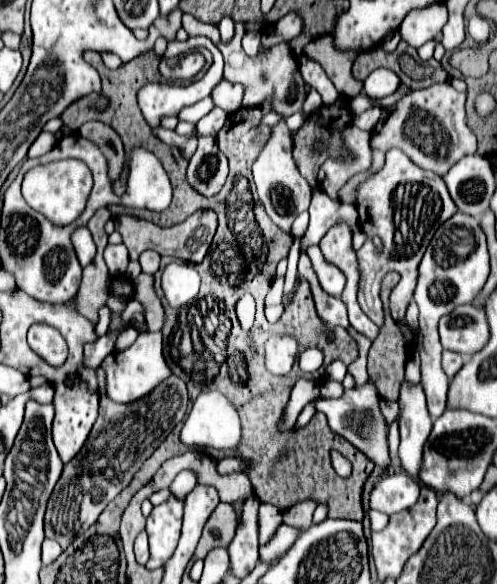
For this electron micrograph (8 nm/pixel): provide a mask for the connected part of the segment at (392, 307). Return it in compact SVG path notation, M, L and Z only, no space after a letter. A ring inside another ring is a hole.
M389 149L385 153L383 169L377 173L369 173L367 179L357 187L355 205L359 211L361 231L367 235L367 241L357 251L357 259L361 265L359 303L375 325L383 325L383 307L379 299L381 279L385 273L397 271L401 279L389 295L389 311L395 321L403 321L407 305L413 299L413 285L417 283L417 265L429 245L429 239L441 223L445 223L457 213L457 207L453 205L453 199L447 193L445 181L439 175L413 165L413 161L409 161L409 157L401 153L401 149ZM375 235L383 239L383 251L379 255L371 243L371 237Z

